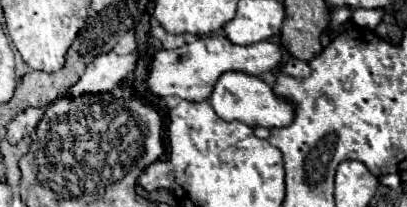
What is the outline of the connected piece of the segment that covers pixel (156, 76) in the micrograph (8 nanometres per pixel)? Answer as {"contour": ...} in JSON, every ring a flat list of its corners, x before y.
{"contour":[[209,35,209,37,197,37,195,41,173,49,173,51,159,51,153,59,147,87,159,97,179,95,187,101,203,101,211,95,215,81,227,73,227,71,243,71,249,75,263,75,267,71,273,71,279,67,283,57,281,45,273,41,259,41,253,45,239,47,231,43,225,35]]}

